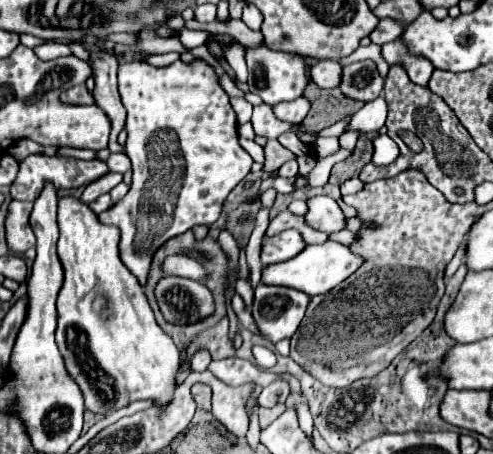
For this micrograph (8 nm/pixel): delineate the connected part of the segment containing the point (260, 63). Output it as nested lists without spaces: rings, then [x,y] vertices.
[[[269,47],[247,49],[247,67],[249,67],[249,89],[257,93],[267,105],[277,105],[281,101],[295,101],[303,95],[307,87],[307,77],[303,77],[303,61],[299,55],[271,51]]]

